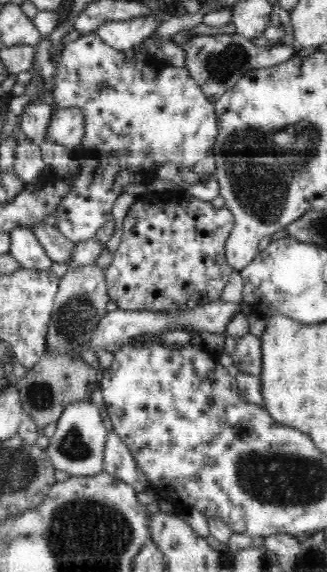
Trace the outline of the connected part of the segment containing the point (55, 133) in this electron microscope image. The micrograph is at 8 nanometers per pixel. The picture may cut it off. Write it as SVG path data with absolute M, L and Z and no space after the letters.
M80 108L56 109L49 121L43 140L73 148L82 139L85 115Z

